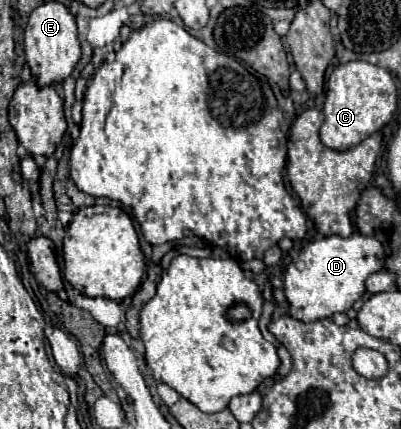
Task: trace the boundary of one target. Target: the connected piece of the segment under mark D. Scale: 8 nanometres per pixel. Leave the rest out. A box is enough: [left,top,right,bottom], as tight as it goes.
[285,230,383,322]

